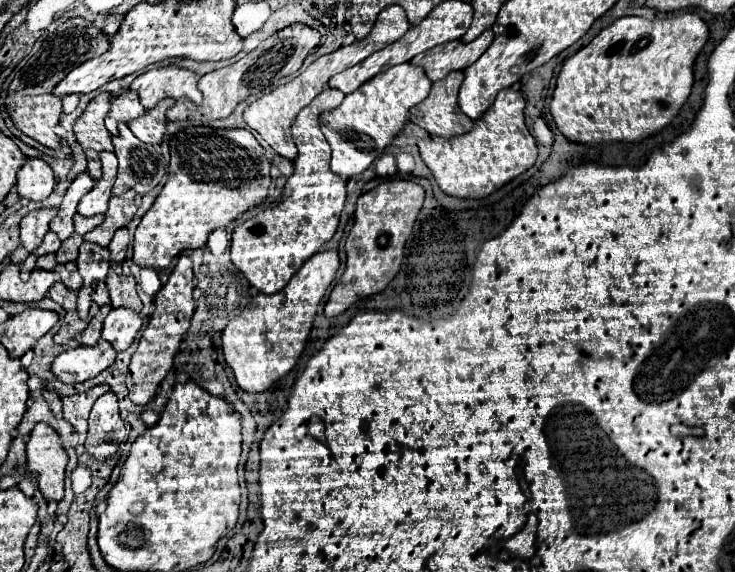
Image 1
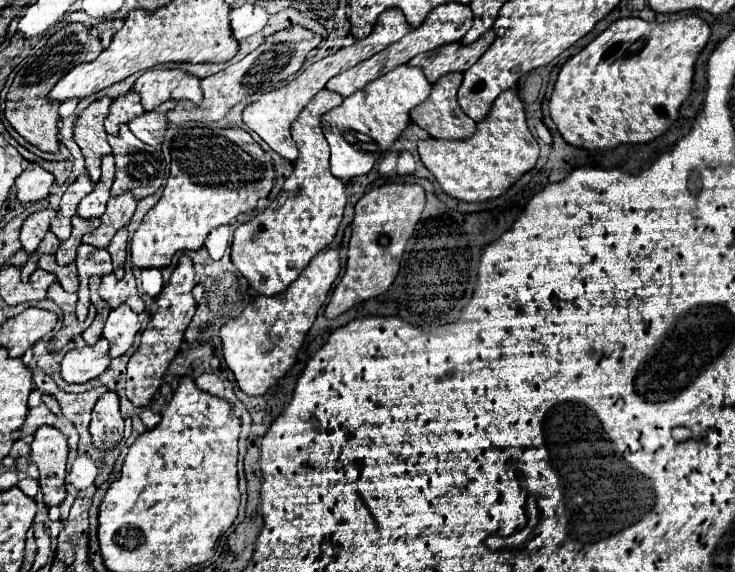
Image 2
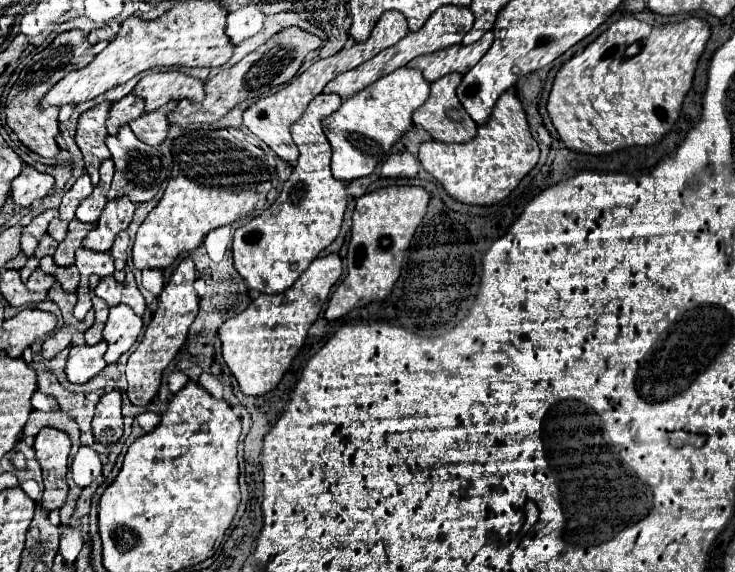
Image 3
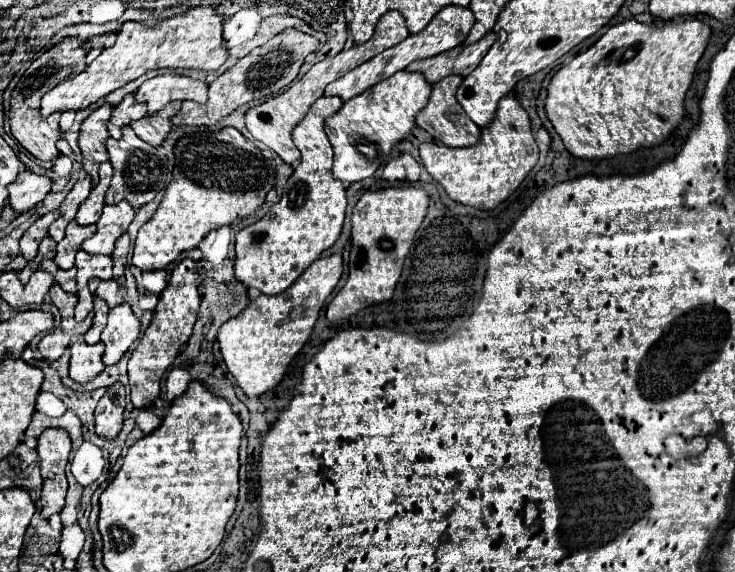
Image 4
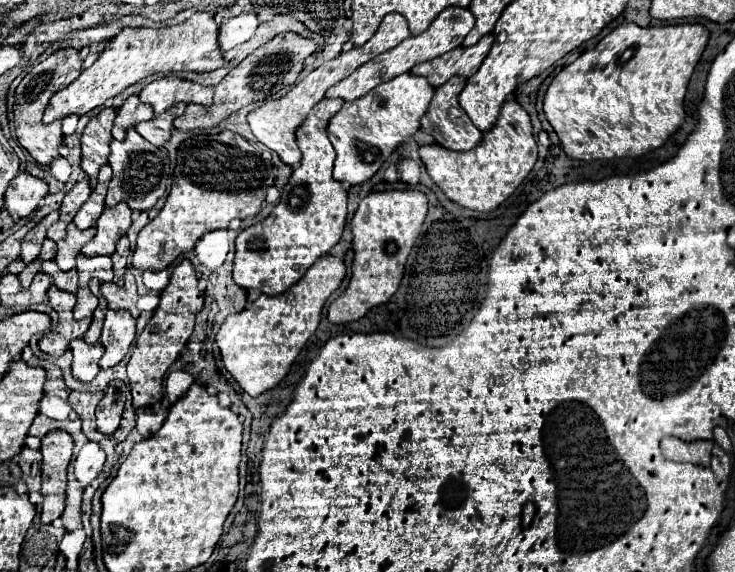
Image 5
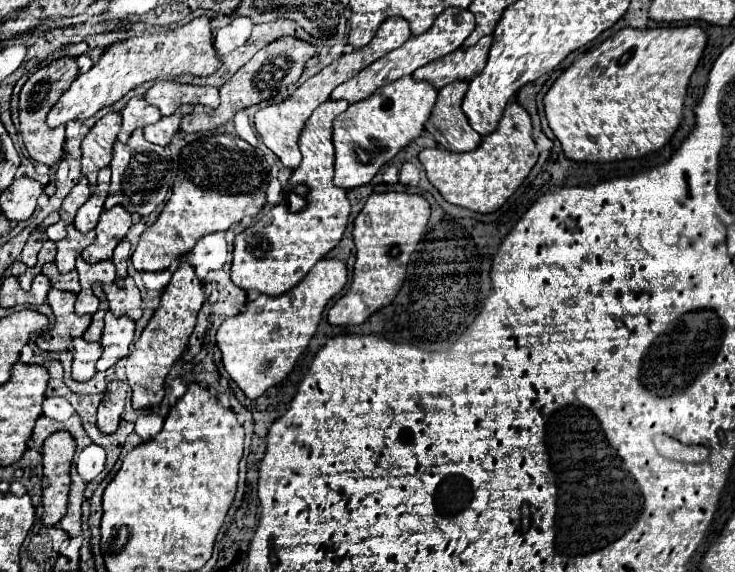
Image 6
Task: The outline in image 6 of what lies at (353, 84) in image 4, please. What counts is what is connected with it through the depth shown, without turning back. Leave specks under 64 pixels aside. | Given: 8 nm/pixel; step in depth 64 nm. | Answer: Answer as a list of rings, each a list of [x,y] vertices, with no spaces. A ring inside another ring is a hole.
[[[448,8],[448,10],[444,10],[438,16],[438,20],[430,26],[430,30],[426,30],[420,36],[412,36],[402,48],[396,48],[394,52],[390,52],[384,58],[376,60],[376,64],[370,64],[368,68],[358,72],[352,80],[340,84],[332,92],[332,100],[348,100],[350,104],[354,104],[354,102],[360,102],[360,100],[372,96],[378,88],[386,86],[388,82],[394,82],[394,80],[404,78],[404,76],[410,76],[416,68],[426,66],[428,62],[434,62],[434,60],[450,54],[452,50],[458,50],[462,46],[462,42],[474,30],[474,24],[476,24],[474,22],[474,14],[470,10],[462,10],[462,8]]]

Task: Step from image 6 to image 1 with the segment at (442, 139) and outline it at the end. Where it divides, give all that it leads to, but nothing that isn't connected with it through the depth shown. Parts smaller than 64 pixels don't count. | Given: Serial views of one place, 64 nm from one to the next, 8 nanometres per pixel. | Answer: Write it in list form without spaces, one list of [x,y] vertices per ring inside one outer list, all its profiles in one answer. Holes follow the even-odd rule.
[[[450,72],[446,78],[434,82],[430,96],[410,110],[410,122],[442,138],[454,138],[470,132],[474,122],[460,110],[456,100],[462,80],[462,72]]]

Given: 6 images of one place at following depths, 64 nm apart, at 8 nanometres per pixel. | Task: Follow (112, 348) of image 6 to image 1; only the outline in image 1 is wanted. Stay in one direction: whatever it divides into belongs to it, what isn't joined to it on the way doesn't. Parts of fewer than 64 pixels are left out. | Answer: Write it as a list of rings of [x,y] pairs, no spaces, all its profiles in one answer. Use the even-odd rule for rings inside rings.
[[[116,308],[104,320],[102,338],[108,340],[116,352],[122,352],[134,342],[140,326],[142,318],[136,312],[128,308]]]

